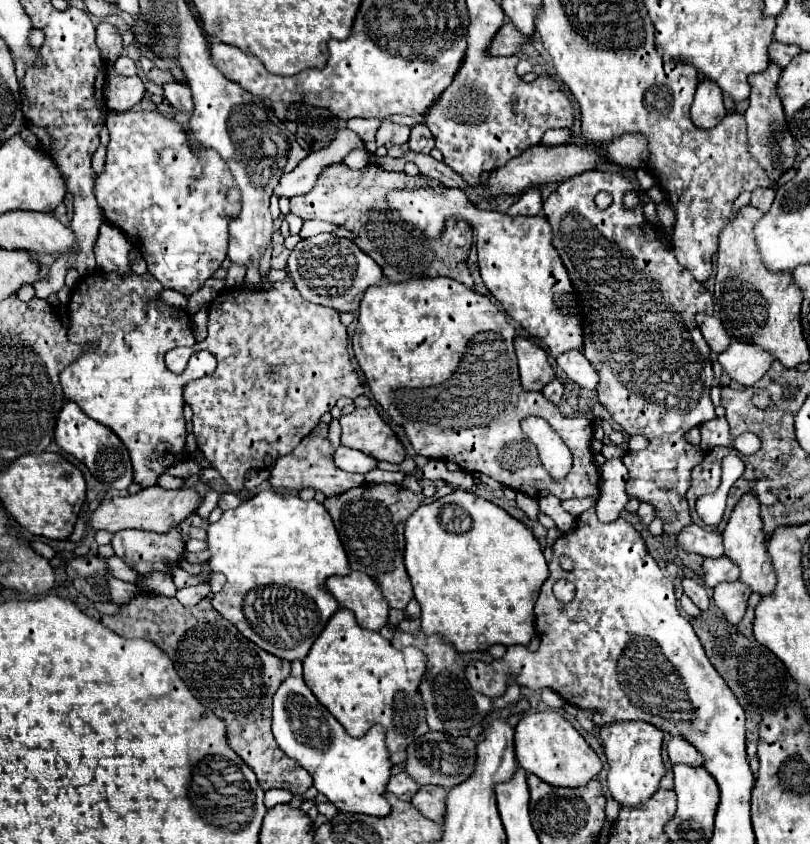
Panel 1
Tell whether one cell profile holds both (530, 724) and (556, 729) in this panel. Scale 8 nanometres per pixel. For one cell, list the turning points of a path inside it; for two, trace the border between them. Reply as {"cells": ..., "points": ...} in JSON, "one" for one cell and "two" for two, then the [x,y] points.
{"cells":"one","points":[[541,735]]}

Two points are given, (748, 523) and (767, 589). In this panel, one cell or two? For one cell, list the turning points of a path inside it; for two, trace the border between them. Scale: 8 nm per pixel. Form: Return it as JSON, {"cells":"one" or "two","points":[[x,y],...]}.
{"cells":"one","points":[[752,570]]}

